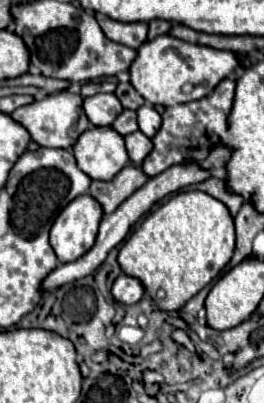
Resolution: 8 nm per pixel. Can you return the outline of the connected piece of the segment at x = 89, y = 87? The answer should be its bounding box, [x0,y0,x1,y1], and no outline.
[81,82,115,96]

